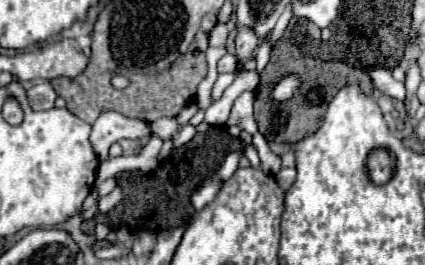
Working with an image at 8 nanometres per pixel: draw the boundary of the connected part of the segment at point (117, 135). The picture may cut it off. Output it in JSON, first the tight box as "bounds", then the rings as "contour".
{"bounds":[91,112,151,160],"contour":[[[103,112],[93,124],[91,146],[93,146],[93,152],[99,160],[107,160],[109,158],[109,146],[115,140],[121,140],[121,138],[141,140],[149,134],[151,134],[151,128],[147,122],[125,118],[119,112]]]}

